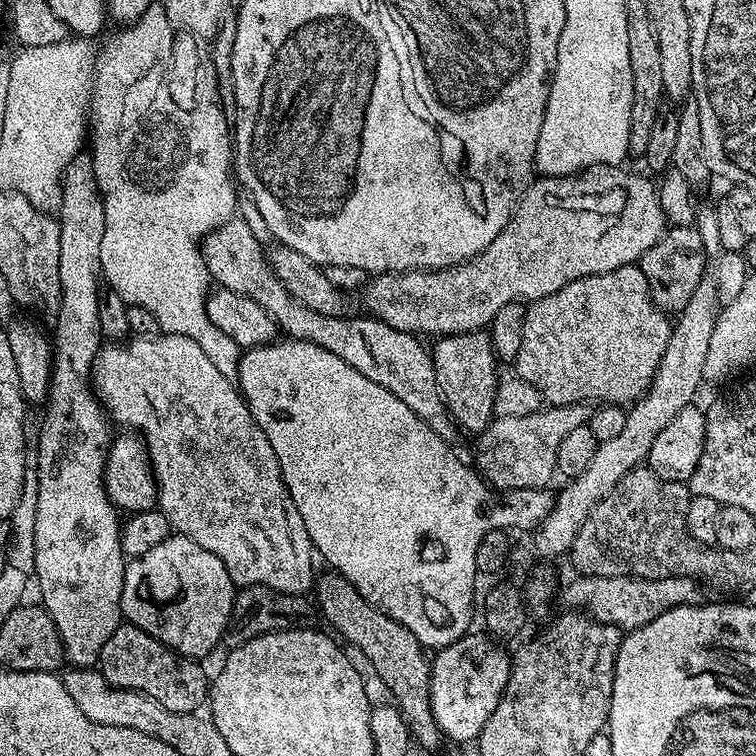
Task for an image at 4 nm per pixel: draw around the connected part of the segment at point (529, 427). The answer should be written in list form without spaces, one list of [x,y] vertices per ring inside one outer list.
[[[587,403],[557,404],[541,407],[539,412],[522,418],[496,416],[485,432],[479,433],[476,444],[475,467],[489,485],[496,490],[509,488],[548,488],[552,476],[557,475],[558,445],[566,434],[588,423],[593,409]]]

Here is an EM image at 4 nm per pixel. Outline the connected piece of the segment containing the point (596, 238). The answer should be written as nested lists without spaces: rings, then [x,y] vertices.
[[[601,166],[587,169],[574,176],[540,176],[533,179],[527,190],[524,191],[523,196],[520,197],[520,201],[517,202],[516,209],[512,211],[510,222],[506,222],[502,234],[498,234],[498,238],[494,238],[494,242],[490,242],[490,246],[486,246],[486,250],[482,250],[479,254],[473,256],[471,260],[466,260],[462,264],[455,264],[449,268],[434,268],[414,272],[382,272],[373,275],[369,279],[372,281],[364,288],[364,304],[369,308],[365,309],[375,319],[394,326],[394,330],[423,334],[425,337],[428,335],[432,336],[431,338],[458,336],[462,332],[479,332],[487,329],[491,325],[494,314],[498,314],[498,310],[502,310],[502,306],[521,302],[535,302],[554,294],[558,290],[562,290],[562,286],[566,286],[575,280],[581,280],[587,276],[606,274],[607,272],[616,272],[622,266],[636,264],[640,256],[646,254],[646,250],[650,250],[650,246],[654,246],[664,237],[666,221],[662,206],[659,204],[657,185],[653,182],[651,184],[644,176],[635,176],[632,172],[623,172],[624,170],[620,166]]]

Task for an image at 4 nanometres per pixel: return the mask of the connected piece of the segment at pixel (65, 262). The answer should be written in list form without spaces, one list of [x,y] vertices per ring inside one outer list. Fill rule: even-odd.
[[[78,154],[69,162],[64,171],[60,182],[60,206],[58,209],[58,223],[60,225],[60,249],[58,250],[58,274],[62,278],[62,302],[59,312],[55,313],[56,334],[54,332],[54,343],[52,345],[52,381],[49,386],[48,399],[43,405],[44,421],[40,424],[40,441],[36,444],[34,455],[38,464],[38,508],[37,521],[34,525],[34,584],[40,587],[39,599],[42,606],[54,618],[54,626],[60,635],[60,641],[64,647],[64,655],[67,663],[72,666],[92,666],[99,661],[102,646],[106,646],[106,638],[114,634],[114,630],[122,623],[122,613],[120,610],[120,599],[122,598],[122,586],[124,585],[124,570],[126,567],[126,557],[120,549],[120,529],[122,527],[121,513],[112,505],[112,500],[104,489],[104,462],[108,457],[108,446],[110,435],[110,417],[104,410],[104,405],[100,403],[97,393],[90,387],[90,377],[92,374],[92,364],[96,361],[96,353],[102,347],[102,337],[99,328],[98,318],[98,298],[101,285],[96,285],[96,276],[101,275],[102,261],[100,251],[102,250],[102,234],[106,234],[106,214],[104,213],[104,199],[100,193],[100,187],[94,174],[92,157],[88,154]]]

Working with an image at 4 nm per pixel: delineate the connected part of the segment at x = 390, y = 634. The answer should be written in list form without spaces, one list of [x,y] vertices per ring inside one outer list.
[[[335,570],[325,571],[325,576],[317,575],[314,580],[314,604],[320,612],[345,636],[351,647],[360,648],[374,670],[378,670],[382,682],[386,682],[389,697],[399,708],[404,720],[408,723],[411,737],[424,748],[436,748],[442,742],[440,727],[434,722],[434,714],[430,706],[430,678],[432,666],[429,653],[394,618],[378,610],[373,604],[367,604],[358,594],[358,590]]]

